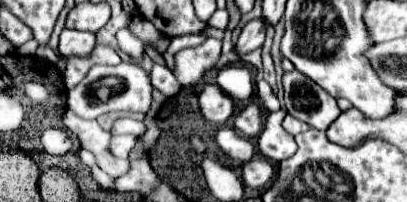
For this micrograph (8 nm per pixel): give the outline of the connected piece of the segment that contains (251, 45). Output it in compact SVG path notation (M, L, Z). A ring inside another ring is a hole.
M249 21L243 27L233 51L241 57L241 55L247 55L247 53L259 49L265 41L265 29L267 29L267 25L263 21Z

